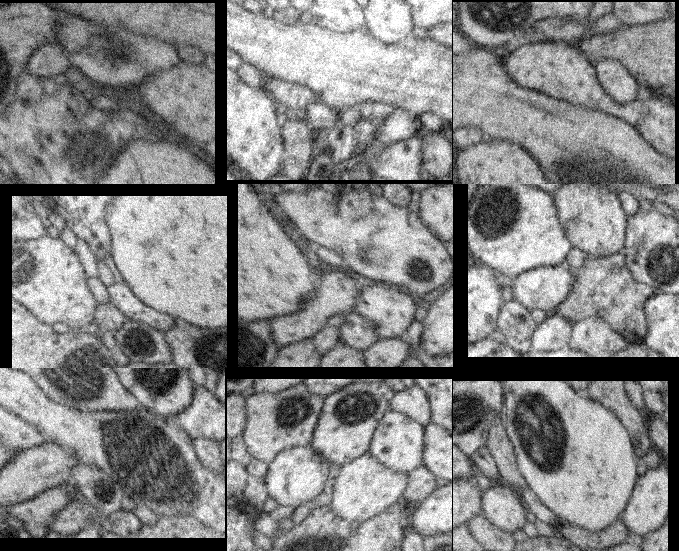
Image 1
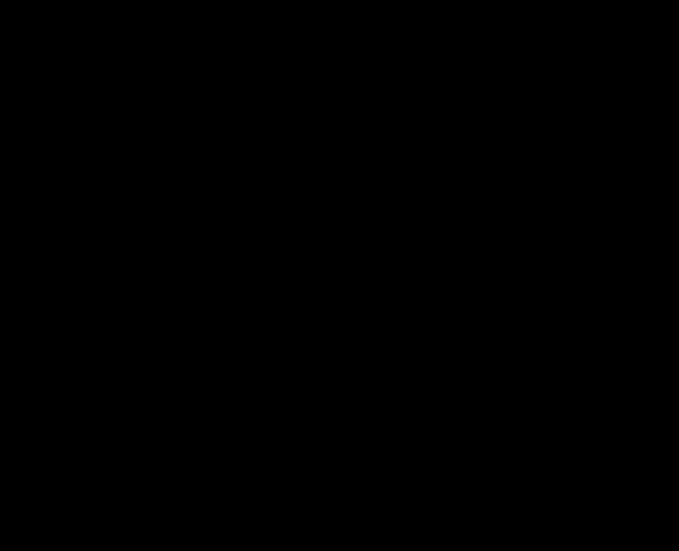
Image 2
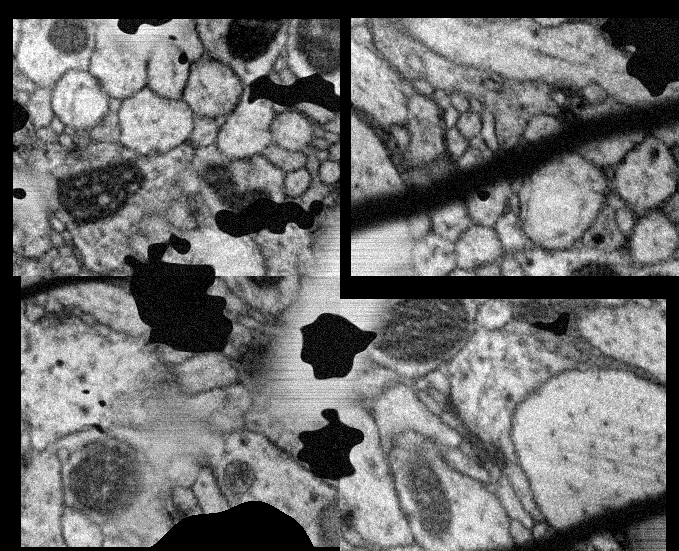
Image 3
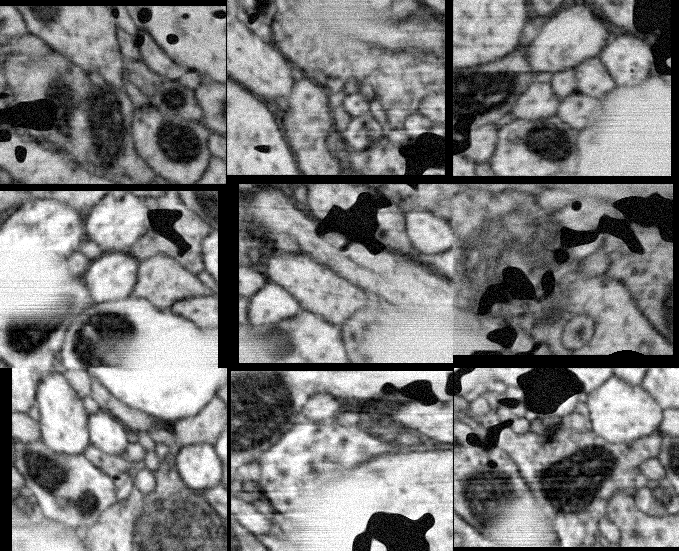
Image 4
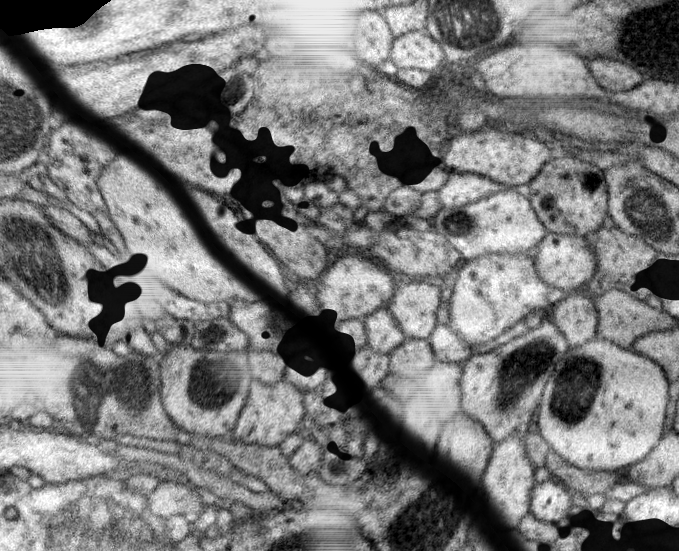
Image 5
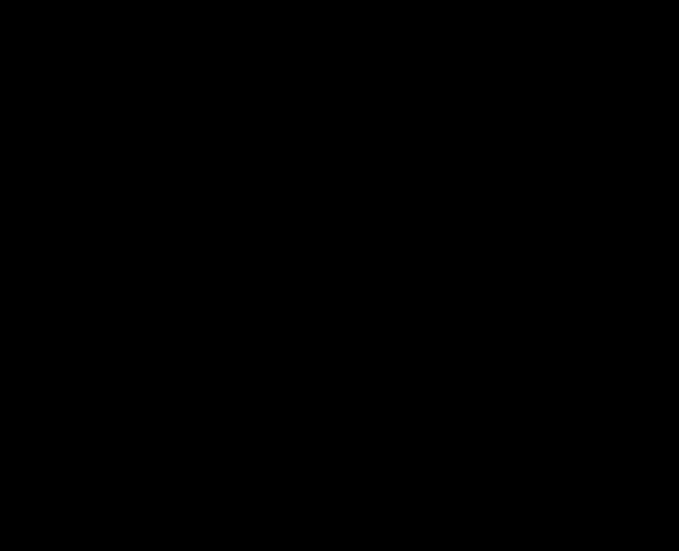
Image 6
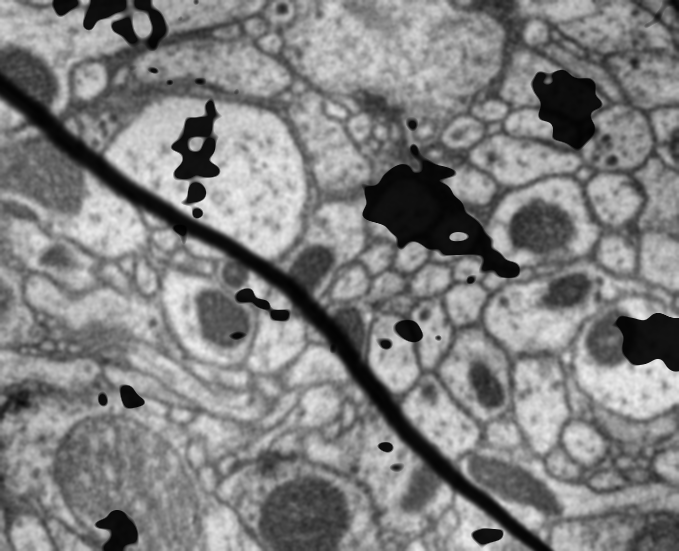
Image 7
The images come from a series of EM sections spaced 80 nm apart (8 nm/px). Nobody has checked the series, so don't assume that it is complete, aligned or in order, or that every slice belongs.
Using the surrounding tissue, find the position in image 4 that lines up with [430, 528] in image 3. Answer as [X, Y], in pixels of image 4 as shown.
[42, 22]

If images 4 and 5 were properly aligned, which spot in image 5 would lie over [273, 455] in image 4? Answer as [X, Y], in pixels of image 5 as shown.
[48, 156]

